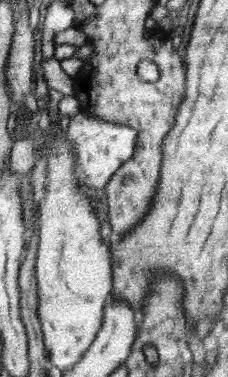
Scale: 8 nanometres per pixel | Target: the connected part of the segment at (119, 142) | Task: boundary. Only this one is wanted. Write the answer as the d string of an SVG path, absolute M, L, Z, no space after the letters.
M76 112L74 117L71 117L67 137L72 145L72 153L76 155L74 160L74 173L80 179L80 185L86 189L100 191L106 187L107 181L118 171L118 168L123 165L126 160L129 160L136 149L137 131L126 125L118 123L110 123L102 117L94 117L94 115L86 115L86 113Z

